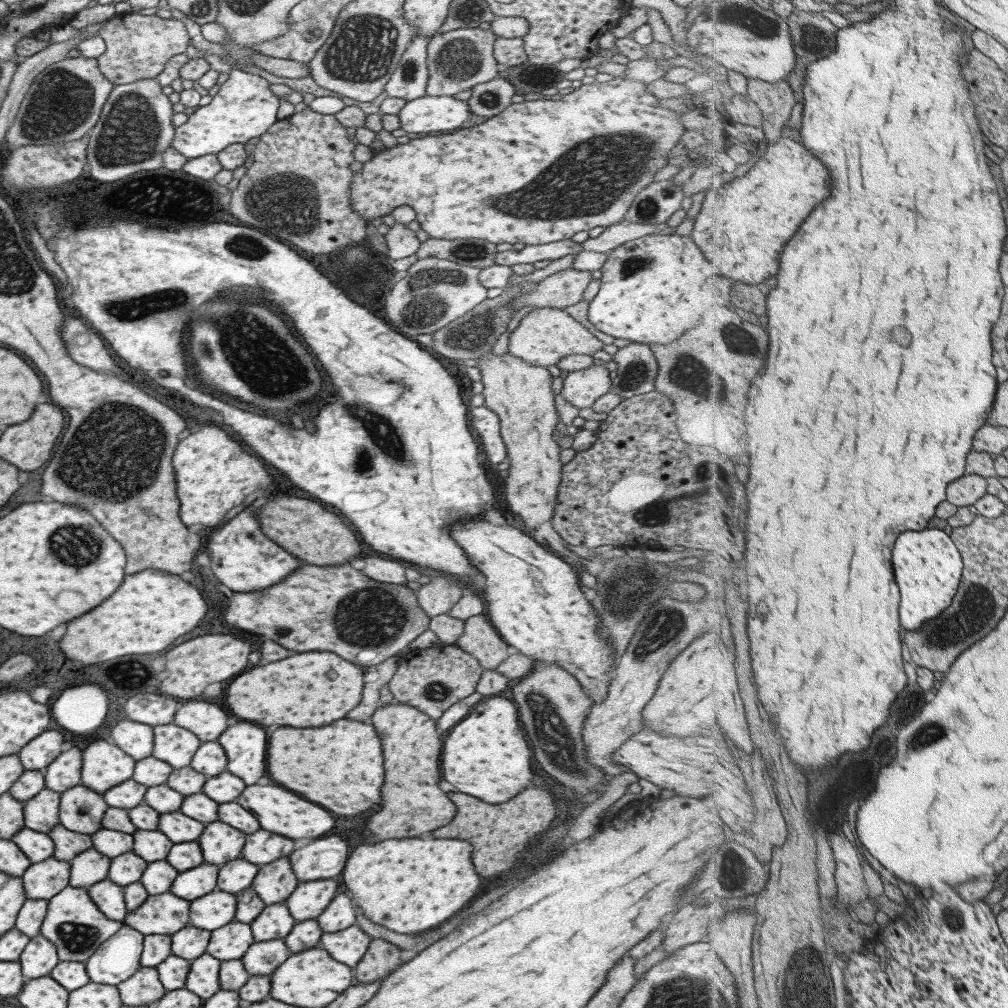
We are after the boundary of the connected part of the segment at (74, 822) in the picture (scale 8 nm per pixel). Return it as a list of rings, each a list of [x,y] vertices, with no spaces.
[[[81,784],[61,793],[59,823],[75,833],[93,835],[108,808],[102,794]]]

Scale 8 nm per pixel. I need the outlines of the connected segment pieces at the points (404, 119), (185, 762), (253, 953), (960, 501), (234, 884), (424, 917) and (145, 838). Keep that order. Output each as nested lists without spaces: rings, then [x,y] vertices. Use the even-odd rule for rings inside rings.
[[[426,94],[422,98],[409,100],[397,115],[402,130],[426,134],[458,130],[470,118],[470,114],[467,101],[460,101],[452,96]]]
[[[173,722],[154,726],[153,733],[153,757],[167,762],[173,769],[188,766],[202,743],[193,732]]]
[[[276,939],[251,944],[241,960],[250,977],[265,976],[272,975],[291,954],[283,939]]]
[[[967,474],[965,478],[955,481],[949,487],[948,501],[956,507],[977,505],[989,494],[989,479],[980,474]]]
[[[237,858],[220,867],[217,876],[217,888],[230,894],[236,894],[251,886],[259,871],[259,865]]]
[[[442,838],[362,844],[350,854],[340,882],[352,892],[370,922],[400,934],[416,934],[446,922],[478,892],[480,876],[470,862],[470,854],[468,842]]]
[[[140,830],[132,834],[133,851],[147,863],[164,860],[173,842],[159,830]]]

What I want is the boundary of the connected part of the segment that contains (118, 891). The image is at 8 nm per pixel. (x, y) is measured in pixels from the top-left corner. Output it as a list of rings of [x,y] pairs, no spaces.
[[[108,878],[90,886],[87,893],[91,896],[98,910],[101,910],[110,920],[123,922],[129,913],[125,905],[123,886],[114,884]]]

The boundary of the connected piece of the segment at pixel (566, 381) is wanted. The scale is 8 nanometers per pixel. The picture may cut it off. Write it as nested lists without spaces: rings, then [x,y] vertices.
[[[590,365],[570,371],[563,379],[561,395],[575,407],[590,408],[612,386],[610,371],[603,365]]]

